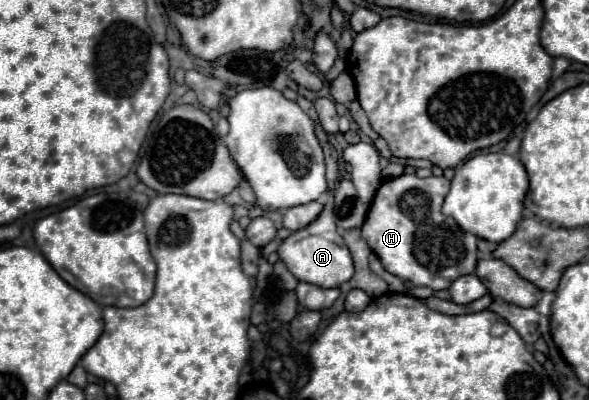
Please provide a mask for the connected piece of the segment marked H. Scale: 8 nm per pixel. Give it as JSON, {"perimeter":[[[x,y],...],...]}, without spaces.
{"perimeter":[[[401,175],[395,179],[385,179],[381,187],[375,193],[375,199],[371,203],[371,209],[367,213],[367,219],[361,227],[363,239],[369,243],[371,251],[379,257],[385,271],[391,275],[407,281],[415,287],[431,287],[431,289],[447,289],[457,277],[475,273],[477,267],[477,237],[473,233],[463,231],[455,219],[445,217],[441,213],[443,199],[449,191],[449,181],[445,177],[417,177],[417,175]]]}

